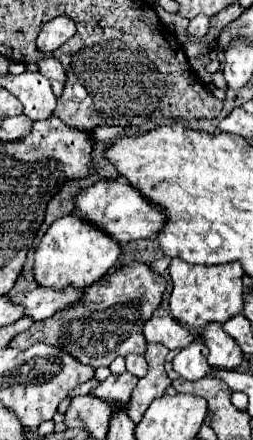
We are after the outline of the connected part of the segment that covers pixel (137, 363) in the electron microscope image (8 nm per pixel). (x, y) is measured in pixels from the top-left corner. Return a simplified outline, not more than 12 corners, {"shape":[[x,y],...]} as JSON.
{"shape":[[131,353],[125,357],[129,373],[147,373],[147,361],[143,355]]}

